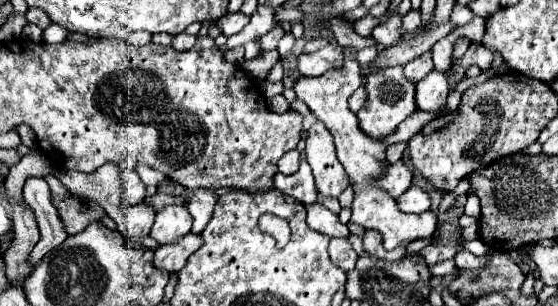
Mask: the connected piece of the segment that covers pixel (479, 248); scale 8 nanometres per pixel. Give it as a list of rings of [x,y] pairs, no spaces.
[[[459,237],[459,243],[465,247],[465,249],[469,249],[473,255],[485,255],[487,251],[489,251],[489,247],[481,241],[481,239],[475,239],[475,241],[467,241],[467,239],[463,239],[463,237]]]

